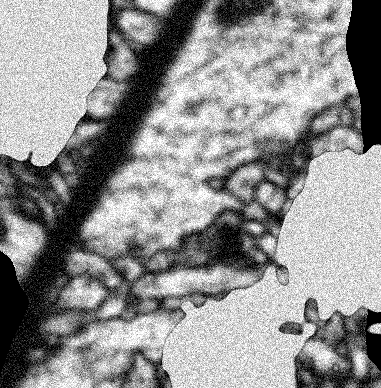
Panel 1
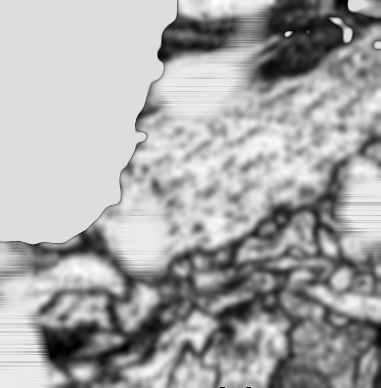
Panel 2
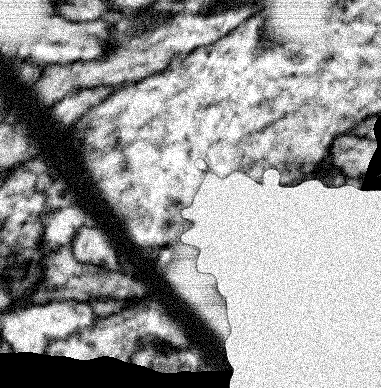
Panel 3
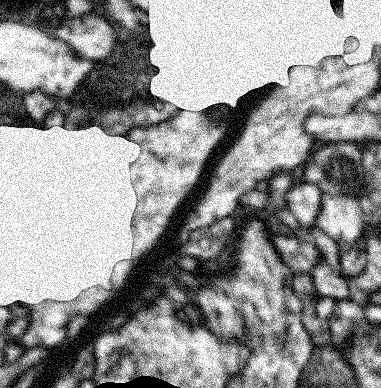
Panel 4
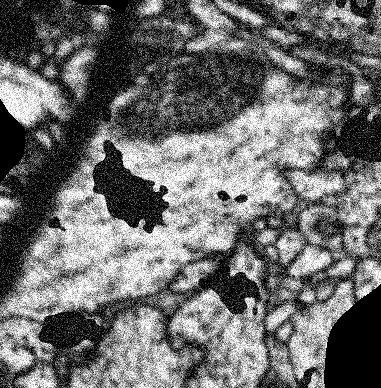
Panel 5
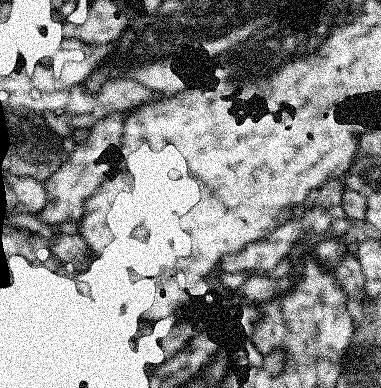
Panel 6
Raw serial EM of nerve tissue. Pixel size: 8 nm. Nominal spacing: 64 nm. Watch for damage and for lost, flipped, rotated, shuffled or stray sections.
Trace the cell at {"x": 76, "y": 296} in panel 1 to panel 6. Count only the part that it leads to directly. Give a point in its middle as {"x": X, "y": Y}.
{"x": 173, "y": 337}

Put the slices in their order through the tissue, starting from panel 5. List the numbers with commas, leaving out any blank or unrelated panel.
5, 4, 6, 2, 3, 1

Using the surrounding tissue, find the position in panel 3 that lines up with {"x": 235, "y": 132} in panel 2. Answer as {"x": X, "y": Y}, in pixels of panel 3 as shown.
{"x": 208, "y": 115}

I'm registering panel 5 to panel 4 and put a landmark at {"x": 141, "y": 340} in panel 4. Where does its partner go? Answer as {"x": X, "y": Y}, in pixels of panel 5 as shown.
{"x": 114, "y": 380}

